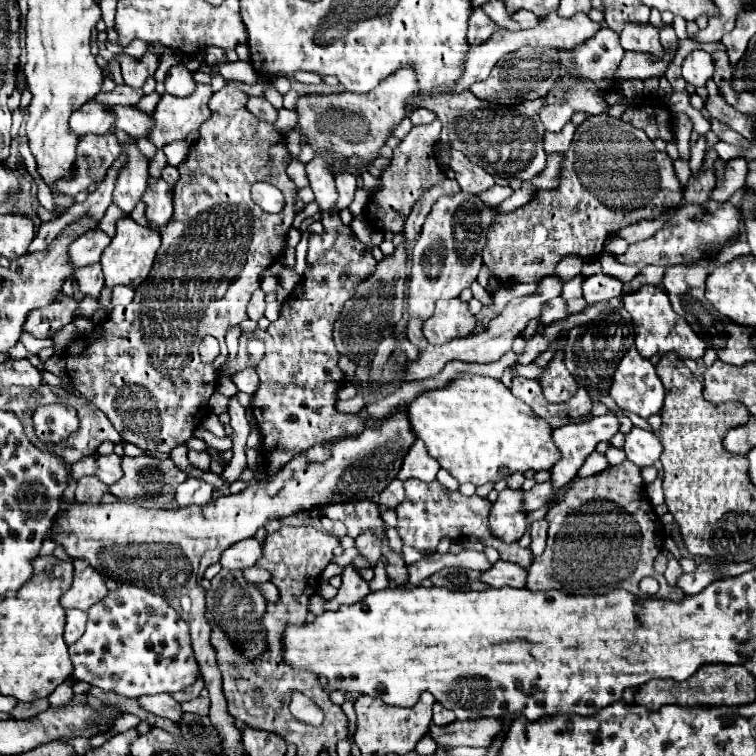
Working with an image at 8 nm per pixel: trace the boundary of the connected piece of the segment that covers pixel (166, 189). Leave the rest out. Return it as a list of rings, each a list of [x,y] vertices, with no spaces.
[[[162,178],[152,180],[142,196],[142,202],[146,204],[146,218],[156,228],[164,226],[172,214],[172,186]]]

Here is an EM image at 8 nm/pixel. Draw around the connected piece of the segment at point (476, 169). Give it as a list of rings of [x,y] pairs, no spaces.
[[[454,148],[450,150],[450,168],[454,170],[456,180],[460,184],[461,191],[457,194],[470,194],[478,198],[482,192],[494,186],[492,174],[488,174],[482,166],[470,162],[462,152]]]

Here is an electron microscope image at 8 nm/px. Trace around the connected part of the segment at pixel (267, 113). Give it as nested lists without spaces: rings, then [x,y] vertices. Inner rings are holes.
[[[250,98],[246,106],[248,106],[248,110],[250,110],[256,118],[260,118],[260,120],[264,120],[264,122],[274,124],[276,118],[278,118],[276,108],[274,108],[266,98]]]

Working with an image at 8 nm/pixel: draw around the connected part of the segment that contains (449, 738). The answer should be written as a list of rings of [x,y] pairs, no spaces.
[[[502,718],[456,720],[448,726],[430,726],[430,734],[440,746],[490,746],[500,732]]]

